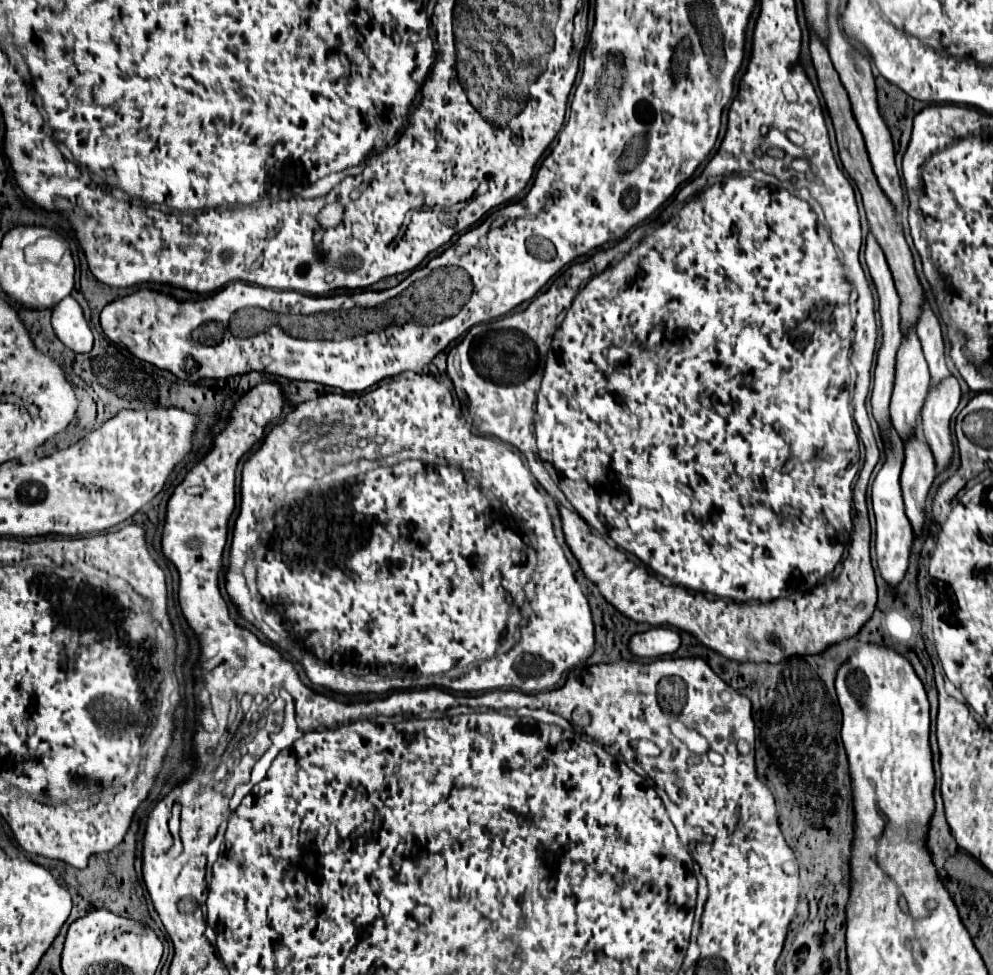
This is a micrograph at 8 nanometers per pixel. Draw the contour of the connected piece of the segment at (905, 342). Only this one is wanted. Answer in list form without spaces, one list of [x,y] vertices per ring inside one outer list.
[[[908,328],[908,332],[902,338],[902,344],[898,348],[898,356],[896,356],[896,378],[894,378],[894,392],[892,392],[892,400],[890,400],[890,418],[894,428],[898,430],[898,434],[902,436],[902,440],[906,440],[906,436],[910,432],[916,430],[918,424],[918,412],[922,410],[922,404],[926,400],[930,388],[930,374],[928,374],[928,364],[924,360],[922,348],[920,348],[920,340],[916,336],[914,328]]]

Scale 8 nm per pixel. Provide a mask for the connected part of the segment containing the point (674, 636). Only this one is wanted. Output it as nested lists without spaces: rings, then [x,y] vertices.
[[[656,626],[650,628],[648,632],[636,634],[630,640],[630,650],[636,656],[644,656],[644,658],[658,658],[664,654],[674,654],[680,646],[680,634],[672,628],[664,628],[664,626]]]

